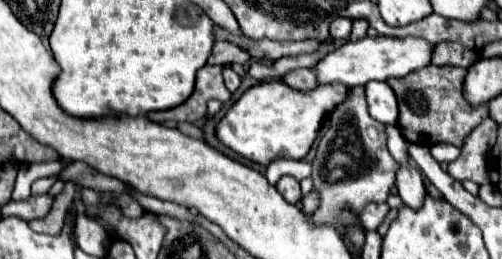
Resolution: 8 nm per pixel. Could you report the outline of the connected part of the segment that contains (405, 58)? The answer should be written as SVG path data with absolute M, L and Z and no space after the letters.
M377 35L375 39L365 37L359 41L347 41L339 49L327 53L323 59L317 61L315 67L311 67L311 71L317 75L319 85L343 83L347 87L357 87L357 85L367 85L373 79L385 81L389 77L403 77L415 69L429 65L431 49L433 45L429 41L417 37L403 37L403 39L393 39L383 35Z

